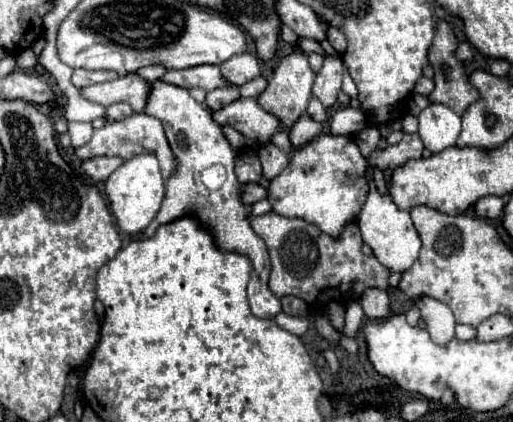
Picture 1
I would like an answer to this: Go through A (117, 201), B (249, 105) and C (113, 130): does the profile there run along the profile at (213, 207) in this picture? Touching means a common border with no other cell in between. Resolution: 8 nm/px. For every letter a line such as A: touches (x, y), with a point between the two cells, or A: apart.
A: touches (158, 211)
B: touches (214, 119)
C: touches (166, 138)

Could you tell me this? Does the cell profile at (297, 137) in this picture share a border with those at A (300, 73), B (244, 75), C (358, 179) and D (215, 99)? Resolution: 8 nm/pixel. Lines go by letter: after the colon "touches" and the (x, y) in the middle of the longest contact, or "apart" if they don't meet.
A: touches (297, 120)
B: apart
C: touches (308, 141)
D: apart

